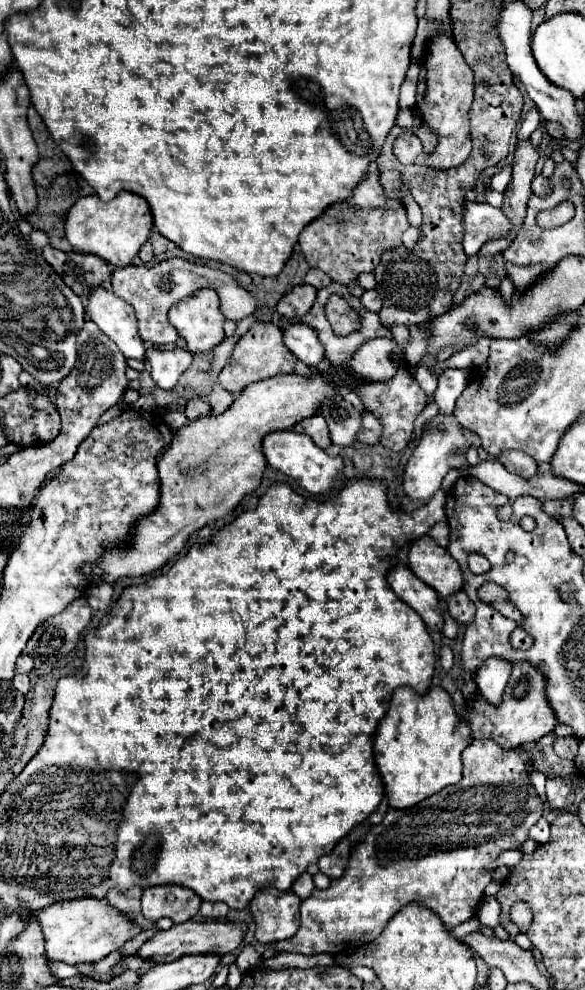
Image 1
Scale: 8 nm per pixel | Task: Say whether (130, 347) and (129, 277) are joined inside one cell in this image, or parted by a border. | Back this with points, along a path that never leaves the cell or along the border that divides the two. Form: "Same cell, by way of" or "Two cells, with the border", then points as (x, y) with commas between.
Two cells, with the border (109, 285), (117, 297), (124, 299), (127, 303), (130, 303), (130, 306), (133, 306), (138, 321), (138, 332), (144, 342)

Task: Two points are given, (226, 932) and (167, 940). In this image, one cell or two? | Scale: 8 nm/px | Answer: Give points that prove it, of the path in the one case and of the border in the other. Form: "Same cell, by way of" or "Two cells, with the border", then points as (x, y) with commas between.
Same cell, by way of (196, 936)

